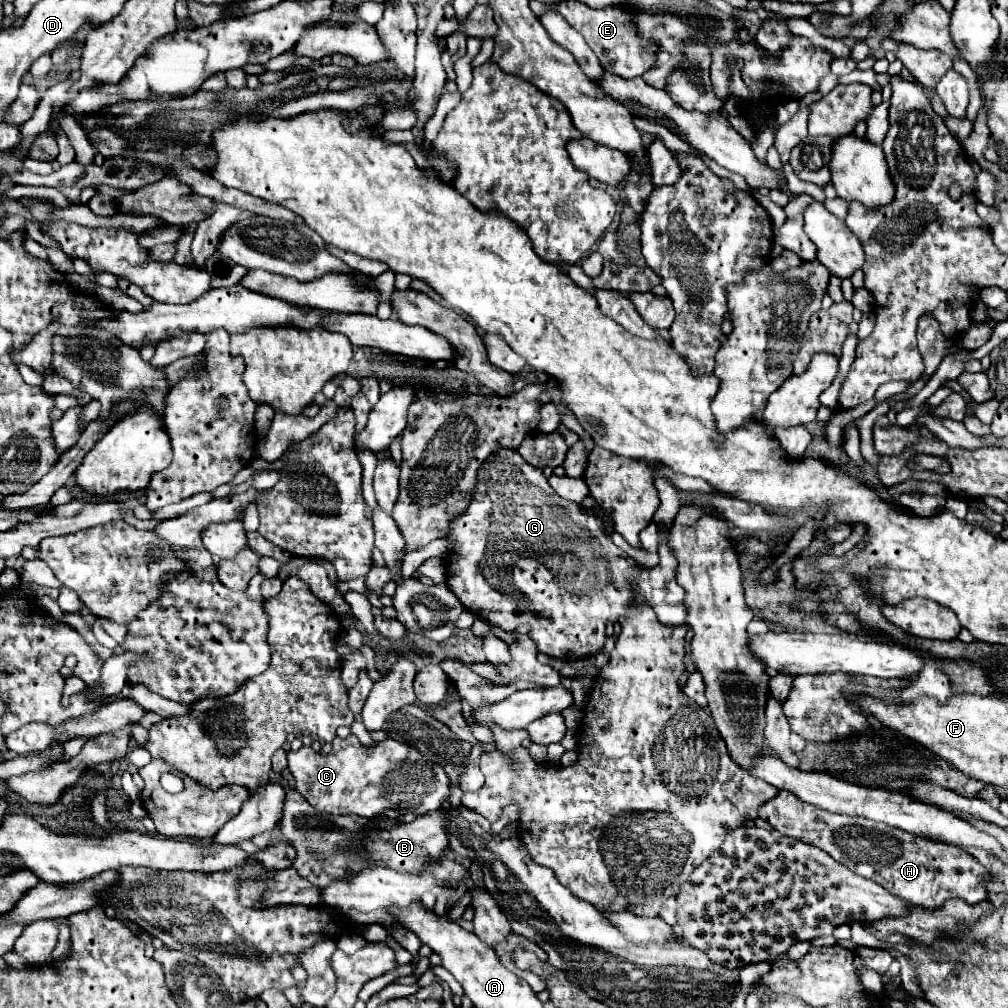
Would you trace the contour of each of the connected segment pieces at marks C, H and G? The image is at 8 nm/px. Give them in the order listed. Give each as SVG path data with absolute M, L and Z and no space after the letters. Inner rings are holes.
M354 735L348 739L336 737L328 755L318 755L310 747L290 751L288 769L296 779L296 789L320 813L354 813L370 819L392 807L400 811L412 809L422 815L430 809L440 809L442 799L450 793L450 779L440 765L422 757L412 745L394 739L366 749Z
M780 791L772 801L764 803L760 807L760 817L782 835L824 849L830 857L850 867L850 871L876 881L912 905L938 909L950 899L962 899L968 905L978 905L988 899L986 881L990 881L990 875L978 861L974 861L974 857L968 857L968 853L958 847L948 847L868 819L834 815L804 803L794 797L794 793L786 791Z
M502 449L480 467L476 491L472 495L468 509L464 511L464 515L460 515L450 523L448 537L454 539L456 543L452 545L446 557L446 585L456 593L460 603L470 613L474 613L484 621L496 623L506 633L514 629L514 623L528 623L530 625L528 635L538 645L538 651L556 659L560 657L582 659L586 655L598 653L608 639L608 633L606 633L610 623L608 617L614 615L612 605L616 603L616 599L618 599L620 615L622 615L622 609L630 609L628 605L634 605L636 597L642 597L642 601L654 609L656 617L664 625L670 625L670 627L684 625L686 623L686 605L684 605L686 591L676 583L678 559L674 557L674 551L668 547L672 521L680 507L678 489L670 479L660 475L654 475L654 485L660 493L660 507L653 521L661 531L667 530L667 532L659 541L658 565L652 569L644 569L610 541L610 533L604 529L600 517L596 517L594 513L580 511L580 507L572 507L570 503L562 501L548 485L546 477L542 475L542 469L528 465L518 451ZM602 551L606 559L606 575L602 575ZM566 581L574 581L578 585L578 593L564 589Z

